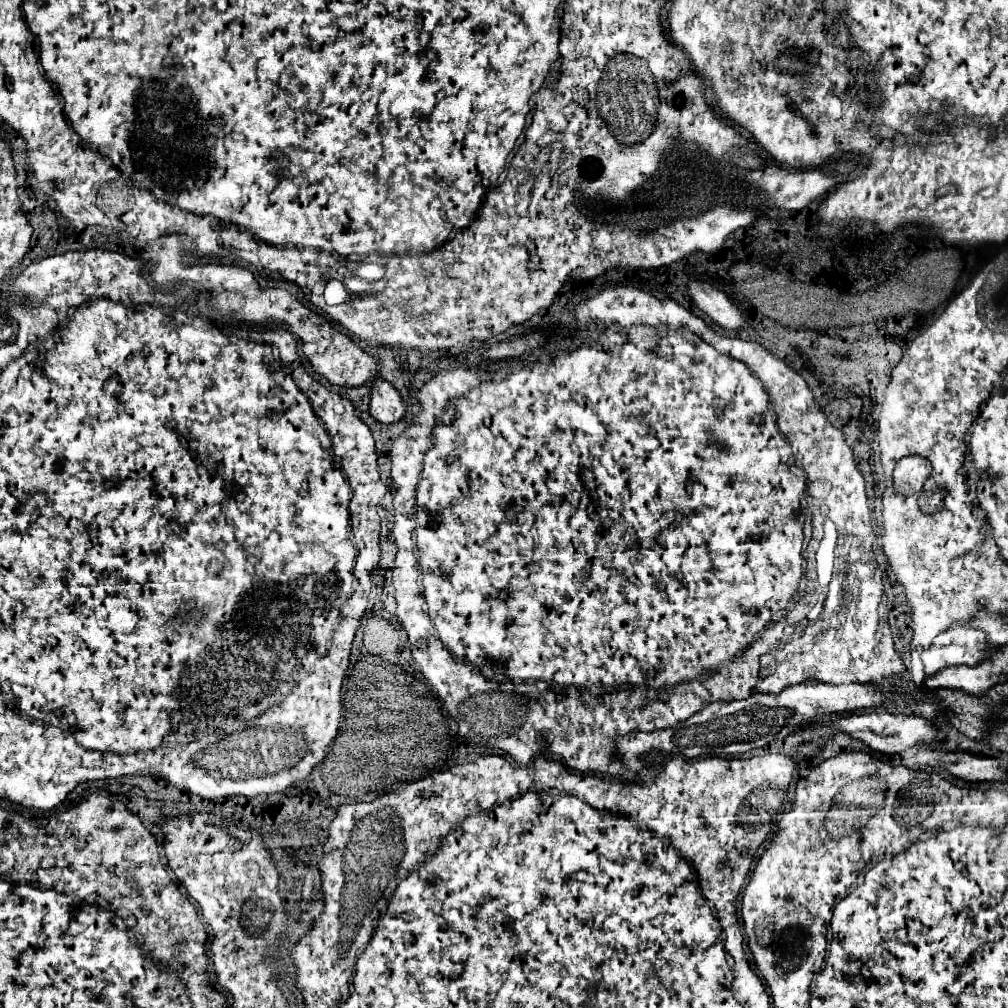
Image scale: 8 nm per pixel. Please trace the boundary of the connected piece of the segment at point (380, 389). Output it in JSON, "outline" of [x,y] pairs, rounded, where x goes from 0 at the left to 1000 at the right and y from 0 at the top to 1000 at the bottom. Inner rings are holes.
{"outline":[[[379,375],[369,381],[367,413],[379,421],[391,421],[401,413],[401,401],[395,387]]]}

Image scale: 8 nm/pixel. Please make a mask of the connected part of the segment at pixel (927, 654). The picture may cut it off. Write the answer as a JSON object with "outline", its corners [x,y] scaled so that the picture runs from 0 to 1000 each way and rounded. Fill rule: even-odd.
{"outline":[[[944,621],[927,633],[927,639],[915,647],[917,669],[923,673],[942,661],[970,661],[982,653],[982,639],[974,625]]]}

